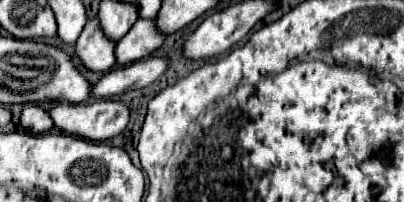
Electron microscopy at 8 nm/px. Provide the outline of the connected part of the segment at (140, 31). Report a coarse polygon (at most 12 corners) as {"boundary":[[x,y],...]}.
{"boundary":[[138,20],[116,42],[116,66],[150,56],[164,42],[154,20]]}

